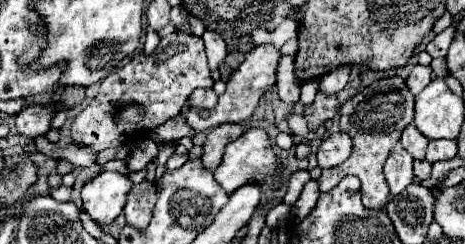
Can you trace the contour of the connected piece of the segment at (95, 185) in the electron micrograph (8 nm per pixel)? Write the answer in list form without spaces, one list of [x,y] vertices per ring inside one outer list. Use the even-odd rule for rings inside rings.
[[[100,172],[82,188],[82,210],[98,224],[112,224],[124,210],[126,190],[132,182],[118,172]]]

